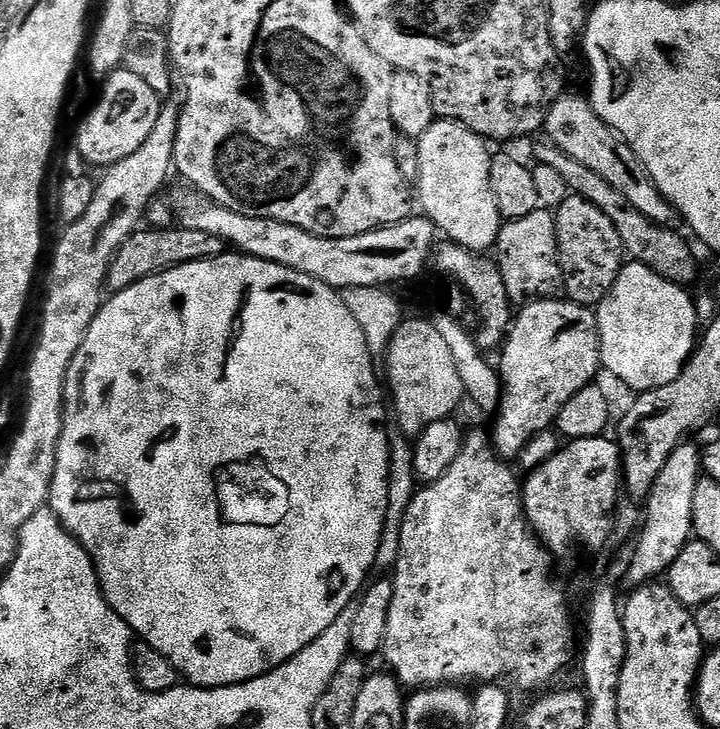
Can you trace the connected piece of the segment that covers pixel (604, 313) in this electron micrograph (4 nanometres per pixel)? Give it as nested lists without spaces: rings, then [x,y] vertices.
[[[625,263],[608,296],[595,309],[603,371],[617,376],[636,394],[674,382],[698,343],[696,305],[684,292],[681,285],[654,274],[645,264]]]

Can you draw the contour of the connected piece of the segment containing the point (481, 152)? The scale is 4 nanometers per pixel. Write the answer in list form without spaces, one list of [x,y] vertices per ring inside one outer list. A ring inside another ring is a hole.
[[[435,119],[429,128],[418,137],[418,178],[414,183],[420,191],[420,204],[423,215],[436,226],[437,233],[444,232],[451,243],[462,246],[471,252],[481,254],[495,249],[496,239],[500,233],[502,217],[498,202],[494,202],[494,190],[490,190],[490,162],[493,153],[488,152],[489,145],[484,137],[471,132],[456,120]]]

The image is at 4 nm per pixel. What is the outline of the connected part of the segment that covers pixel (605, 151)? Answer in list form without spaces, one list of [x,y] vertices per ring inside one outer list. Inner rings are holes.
[[[572,90],[565,91],[564,95],[558,97],[550,106],[543,131],[548,132],[547,139],[550,143],[558,150],[570,154],[574,162],[582,162],[582,166],[594,170],[598,178],[606,178],[606,182],[610,182],[610,186],[614,186],[618,194],[626,198],[628,205],[646,214],[650,222],[668,226],[673,223],[671,220],[677,219],[672,204],[660,193],[658,186],[654,186],[638,154],[634,154],[634,150],[630,150],[628,143],[620,139],[610,126],[606,126],[602,118],[598,118],[598,114],[592,108],[591,99],[587,95],[579,96]]]

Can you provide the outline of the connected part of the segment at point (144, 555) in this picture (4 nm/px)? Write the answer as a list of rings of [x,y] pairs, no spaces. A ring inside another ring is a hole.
[[[228,250],[228,251],[225,251],[225,253],[224,253],[224,255],[223,255],[223,256],[215,256],[215,257],[214,257],[214,258],[210,258],[210,259],[209,259],[209,260],[199,260],[199,261],[198,261],[198,262],[190,262],[190,263],[189,263],[189,264],[183,264],[183,265],[182,265],[182,266],[178,266],[178,267],[177,267],[177,268],[168,268],[168,269],[167,269],[167,270],[165,270],[165,272],[159,272],[159,273],[158,273],[158,274],[154,274],[154,275],[153,275],[153,276],[151,276],[151,277],[150,277],[150,278],[142,278],[142,279],[141,279],[141,280],[139,280],[139,281],[138,281],[138,282],[134,282],[134,286],[130,286],[130,287],[129,287],[129,288],[127,288],[127,289],[126,289],[126,290],[122,290],[122,291],[121,291],[121,292],[118,292],[118,293],[115,293],[115,294],[112,294],[112,295],[109,295],[109,296],[108,296],[108,297],[107,297],[107,299],[105,299],[105,301],[104,301],[104,303],[103,303],[103,304],[101,304],[101,305],[100,305],[100,313],[99,313],[99,314],[98,314],[98,315],[96,315],[96,317],[95,317],[95,318],[94,318],[94,322],[93,322],[93,323],[92,323],[92,325],[91,325],[91,326],[90,326],[90,330],[89,330],[89,331],[88,331],[88,333],[87,333],[87,334],[86,334],[86,338],[85,338],[85,339],[84,339],[84,341],[83,341],[83,342],[82,342],[82,346],[81,346],[81,347],[80,347],[80,349],[79,349],[79,350],[78,350],[78,354],[74,354],[74,358],[73,358],[73,359],[72,359],[72,361],[71,361],[71,362],[70,362],[70,366],[69,366],[69,367],[68,367],[68,377],[67,377],[67,378],[66,378],[66,382],[65,382],[65,383],[64,383],[64,421],[63,421],[63,422],[62,422],[62,434],[61,434],[61,435],[60,435],[60,441],[59,441],[59,442],[58,442],[58,458],[57,458],[57,459],[56,459],[56,469],[55,469],[55,470],[54,470],[54,478],[53,478],[53,479],[52,479],[52,490],[51,490],[51,493],[50,493],[50,507],[51,507],[51,510],[52,510],[52,513],[53,513],[53,514],[55,514],[55,516],[56,516],[56,517],[58,517],[58,519],[60,519],[60,524],[61,524],[61,526],[63,526],[63,528],[64,528],[64,529],[66,529],[66,530],[67,530],[67,532],[69,532],[69,533],[70,533],[70,534],[71,534],[71,535],[72,535],[72,536],[73,536],[73,538],[74,538],[74,539],[75,539],[75,540],[76,540],[76,541],[78,541],[78,542],[79,542],[79,544],[80,544],[80,545],[82,545],[82,546],[83,546],[83,547],[84,547],[84,548],[85,548],[85,549],[86,549],[86,550],[87,550],[87,551],[88,551],[88,553],[89,553],[89,554],[90,554],[90,558],[91,558],[91,559],[92,559],[92,561],[93,561],[93,562],[94,562],[94,566],[95,566],[95,567],[96,567],[96,573],[97,573],[97,574],[98,574],[98,578],[99,578],[99,579],[100,579],[100,589],[101,589],[101,590],[103,590],[103,592],[104,592],[104,597],[105,597],[105,598],[106,598],[106,602],[107,602],[107,603],[108,603],[108,605],[109,605],[109,606],[110,606],[110,607],[112,607],[112,609],[114,609],[114,610],[115,610],[115,612],[117,612],[117,614],[119,614],[119,616],[120,616],[120,617],[121,617],[121,618],[123,618],[123,620],[124,620],[124,621],[125,621],[125,622],[126,622],[126,623],[127,623],[127,624],[128,624],[128,625],[129,625],[129,626],[131,626],[131,627],[132,627],[132,631],[133,631],[133,633],[135,633],[135,635],[136,635],[136,636],[137,636],[137,637],[139,637],[139,639],[140,639],[140,640],[141,640],[141,641],[143,641],[143,643],[146,643],[146,644],[149,644],[149,645],[150,645],[150,646],[154,646],[154,650],[158,650],[158,654],[162,654],[162,655],[163,655],[163,656],[164,656],[164,657],[166,657],[166,659],[168,659],[168,661],[170,661],[170,662],[171,662],[171,663],[172,663],[172,664],[173,664],[173,665],[174,665],[174,666],[175,666],[175,667],[176,667],[176,670],[177,670],[177,673],[179,673],[179,675],[180,675],[180,676],[181,676],[181,677],[183,677],[183,679],[184,679],[184,676],[185,676],[185,678],[186,678],[186,679],[188,679],[188,680],[185,680],[185,681],[187,681],[187,683],[188,683],[188,684],[189,684],[189,685],[192,685],[192,686],[195,686],[195,687],[197,687],[197,688],[225,688],[225,687],[226,687],[226,686],[234,686],[234,685],[235,685],[235,684],[244,684],[244,683],[246,683],[246,681],[247,681],[247,680],[253,680],[253,679],[254,679],[254,678],[258,678],[258,677],[259,677],[259,676],[261,676],[261,675],[262,675],[262,674],[266,674],[266,673],[267,673],[267,672],[269,672],[269,671],[270,671],[270,670],[274,670],[274,669],[275,669],[275,668],[277,668],[277,667],[278,667],[278,666],[282,666],[282,665],[283,665],[283,664],[284,664],[284,663],[286,663],[286,661],[288,661],[288,660],[289,660],[289,659],[290,659],[290,658],[294,658],[294,654],[298,654],[298,653],[299,653],[299,652],[300,652],[300,651],[301,651],[301,650],[303,650],[303,648],[305,648],[305,647],[306,647],[306,646],[310,646],[310,642],[314,642],[314,638],[318,638],[318,634],[322,634],[322,630],[326,630],[326,629],[328,629],[328,627],[329,627],[329,626],[331,626],[331,625],[332,625],[332,624],[333,624],[333,623],[334,623],[334,618],[338,618],[338,614],[342,614],[342,610],[346,610],[346,606],[347,606],[347,605],[348,605],[348,604],[351,604],[351,603],[353,603],[353,601],[355,601],[355,600],[356,600],[356,599],[357,599],[357,597],[359,597],[359,596],[360,596],[360,595],[361,595],[361,592],[362,592],[362,589],[363,589],[363,588],[364,588],[364,587],[365,587],[365,584],[366,584],[366,581],[367,581],[367,580],[368,580],[368,579],[369,579],[369,576],[368,576],[368,571],[370,571],[370,570],[371,570],[371,571],[373,571],[373,569],[375,569],[375,568],[376,568],[376,555],[377,555],[377,554],[378,554],[378,546],[379,546],[379,545],[380,545],[380,543],[381,543],[381,542],[382,542],[382,530],[383,530],[383,529],[384,529],[384,523],[385,523],[385,522],[386,522],[386,506],[387,506],[387,505],[388,505],[388,434],[389,434],[389,429],[388,429],[388,428],[387,428],[387,427],[385,427],[385,428],[384,428],[384,404],[385,404],[385,408],[386,408],[386,392],[385,392],[385,389],[384,389],[384,388],[383,388],[383,387],[382,387],[382,380],[381,380],[381,377],[380,377],[380,380],[379,380],[379,378],[378,378],[378,377],[376,377],[376,368],[375,368],[375,366],[374,366],[374,365],[372,365],[372,364],[375,364],[375,363],[374,363],[374,357],[372,357],[372,355],[371,355],[371,354],[370,354],[370,346],[366,346],[366,338],[365,338],[365,337],[364,337],[364,335],[363,335],[363,334],[362,334],[362,326],[358,326],[358,322],[357,322],[357,321],[356,321],[356,320],[355,320],[355,318],[354,318],[354,314],[350,314],[350,309],[349,309],[349,308],[347,308],[347,307],[346,307],[346,302],[345,302],[345,301],[344,301],[344,297],[343,297],[343,295],[341,295],[341,293],[340,293],[340,292],[339,292],[339,291],[337,291],[337,289],[334,289],[334,288],[331,288],[331,287],[330,287],[330,286],[326,286],[326,282],[318,282],[318,278],[310,278],[310,274],[302,274],[302,273],[301,273],[301,272],[299,272],[299,271],[298,271],[298,270],[290,270],[290,269],[289,269],[289,268],[287,268],[287,267],[286,267],[286,266],[278,266],[278,265],[277,265],[277,264],[275,264],[275,263],[274,263],[274,262],[266,262],[266,261],[265,261],[265,260],[259,260],[259,259],[258,259],[258,258],[254,258],[254,257],[253,257],[253,256],[246,256],[246,255],[243,255],[243,254],[241,254],[241,253],[239,253],[239,252],[237,252],[237,251],[235,251],[235,250]]]

